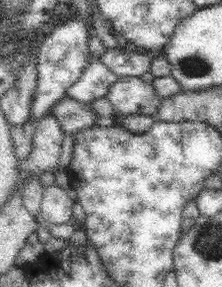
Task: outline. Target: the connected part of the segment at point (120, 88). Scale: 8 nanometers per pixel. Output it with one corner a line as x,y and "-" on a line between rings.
139,76
120,77
106,96
116,106
117,115
140,114
153,118
158,117
158,107
163,100
154,84

